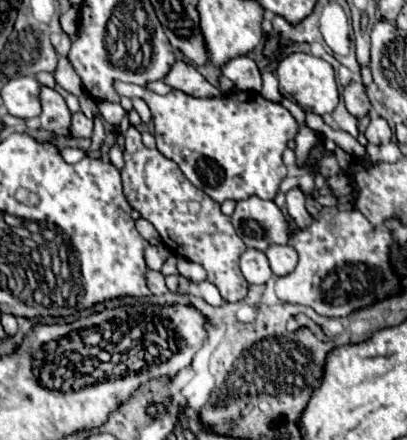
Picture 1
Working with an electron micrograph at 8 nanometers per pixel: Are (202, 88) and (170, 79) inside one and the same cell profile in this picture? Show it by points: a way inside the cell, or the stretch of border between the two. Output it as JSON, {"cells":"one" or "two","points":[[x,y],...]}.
{"cells":"one","points":[[192,78]]}

